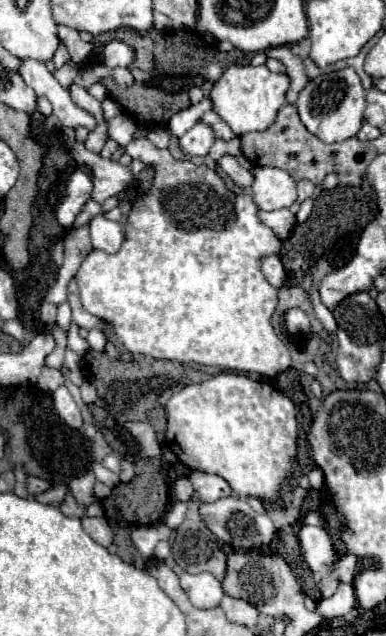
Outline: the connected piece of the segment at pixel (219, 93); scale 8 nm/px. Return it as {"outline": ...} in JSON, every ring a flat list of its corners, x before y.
{"outline":[[232,65,214,83,210,97,214,101,214,111,222,117,222,121,226,121,236,135,244,135,248,131,266,131,276,121,278,111,288,105,288,87,290,77,284,73,272,73,266,65]]}

